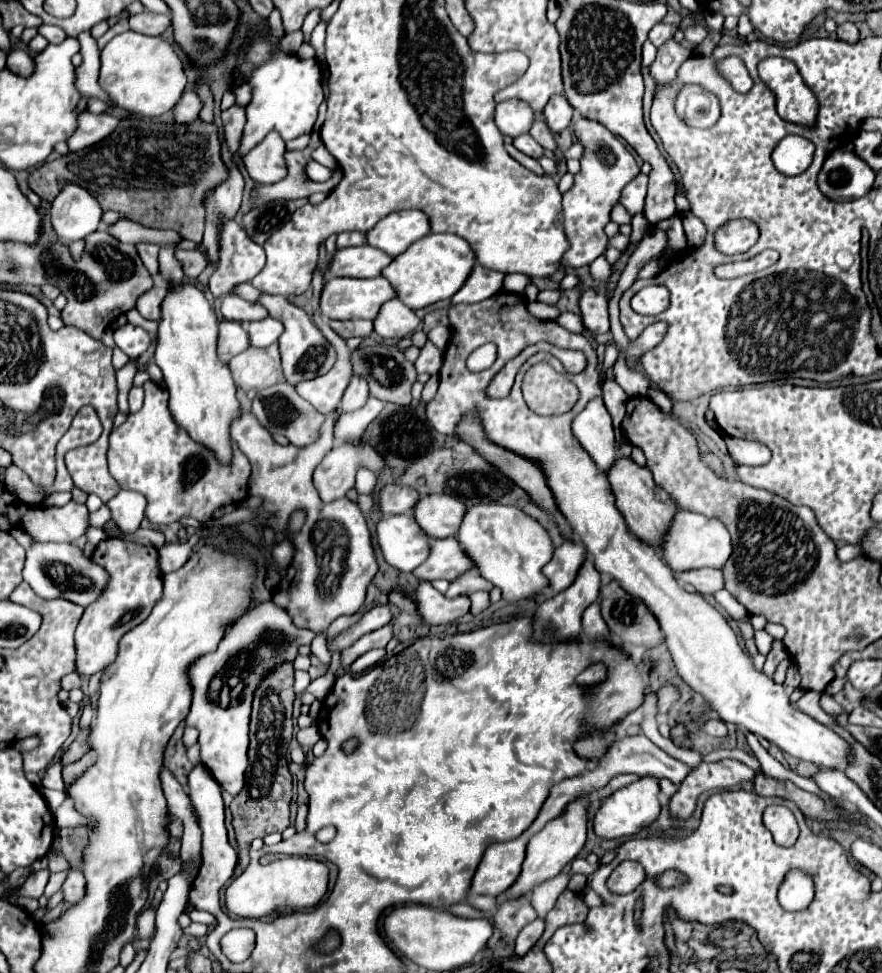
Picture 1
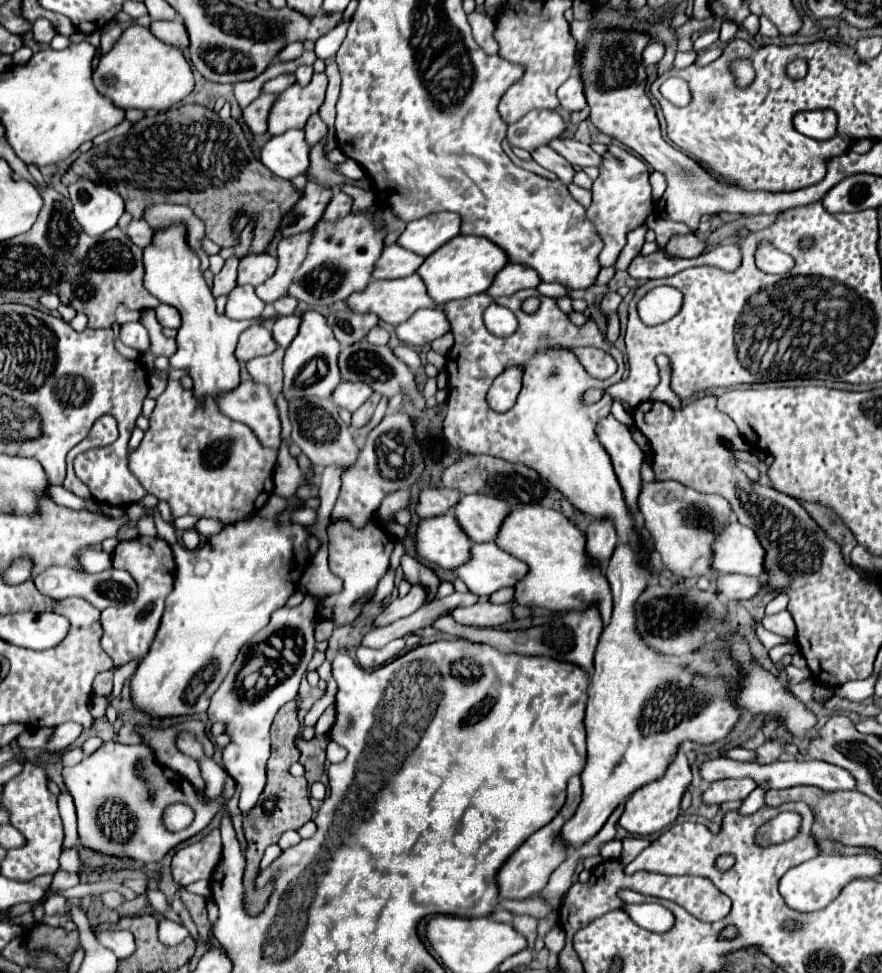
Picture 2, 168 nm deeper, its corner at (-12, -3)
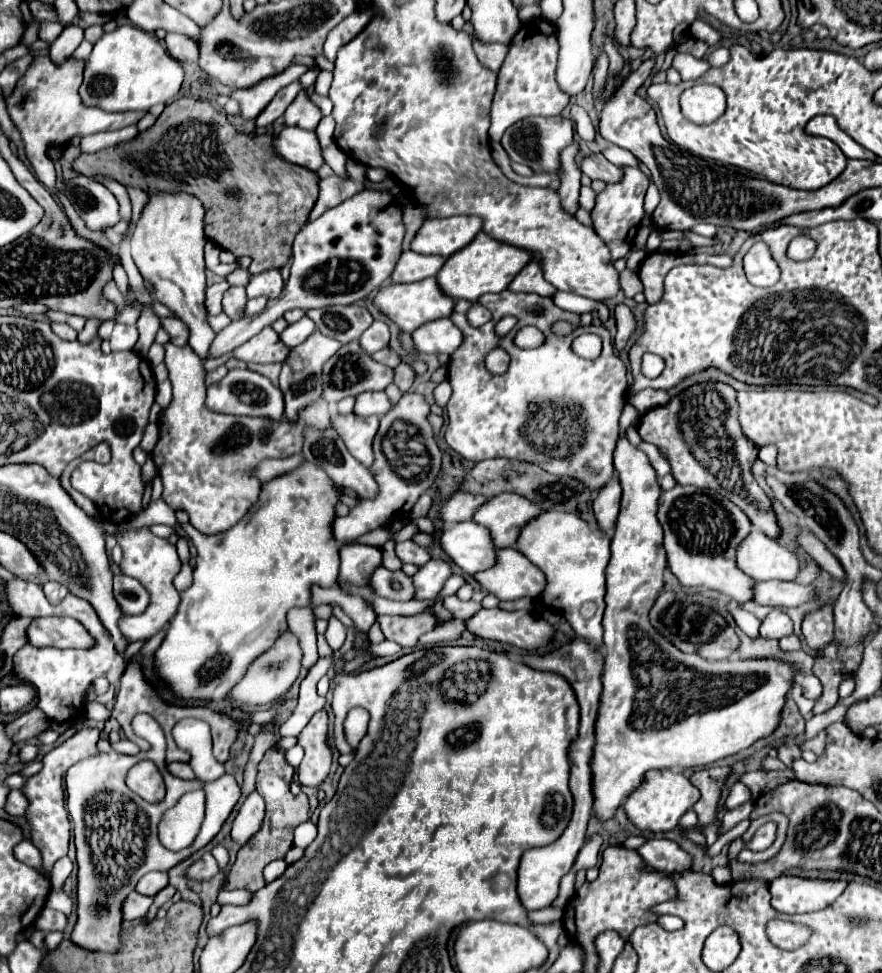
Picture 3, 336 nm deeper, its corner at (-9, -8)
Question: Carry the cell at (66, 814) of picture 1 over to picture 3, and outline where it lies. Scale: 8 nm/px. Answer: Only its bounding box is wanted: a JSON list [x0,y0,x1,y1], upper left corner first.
[66,714,240,953]

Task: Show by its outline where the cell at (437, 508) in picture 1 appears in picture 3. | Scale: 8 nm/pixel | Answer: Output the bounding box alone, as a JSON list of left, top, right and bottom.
[474,493,542,547]

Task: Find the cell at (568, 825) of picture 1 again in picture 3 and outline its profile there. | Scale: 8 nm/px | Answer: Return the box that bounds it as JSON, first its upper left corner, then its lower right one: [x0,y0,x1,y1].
[592,439,798,819]

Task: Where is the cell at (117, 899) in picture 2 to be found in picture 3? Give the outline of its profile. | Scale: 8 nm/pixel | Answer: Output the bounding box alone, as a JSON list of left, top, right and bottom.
[124,891,154,921]

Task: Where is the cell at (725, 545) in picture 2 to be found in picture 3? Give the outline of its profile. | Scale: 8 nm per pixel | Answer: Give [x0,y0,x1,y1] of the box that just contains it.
[736,529,800,581]

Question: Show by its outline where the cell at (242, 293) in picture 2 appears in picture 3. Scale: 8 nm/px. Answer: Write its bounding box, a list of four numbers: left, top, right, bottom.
[222,287,246,319]

